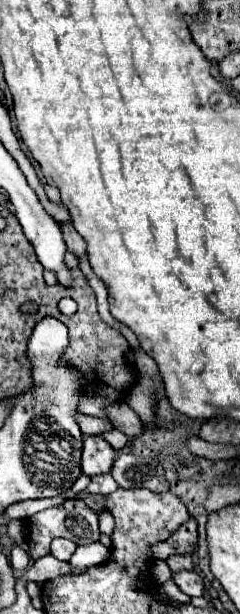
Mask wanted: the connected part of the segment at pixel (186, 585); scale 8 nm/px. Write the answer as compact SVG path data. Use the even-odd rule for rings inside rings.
M179 571L173 573L173 583L187 593L189 597L199 597L203 591L203 579L195 571Z

